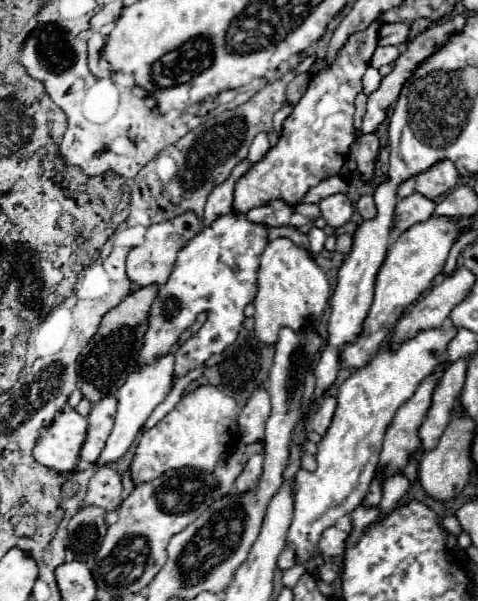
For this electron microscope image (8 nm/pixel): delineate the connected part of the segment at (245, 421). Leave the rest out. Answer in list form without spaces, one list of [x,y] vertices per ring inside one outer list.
[[[256,387],[254,395],[250,395],[250,399],[246,401],[242,413],[240,413],[240,439],[242,443],[250,445],[254,441],[262,441],[264,439],[264,427],[266,427],[266,419],[270,415],[270,395],[266,391],[266,387]]]

